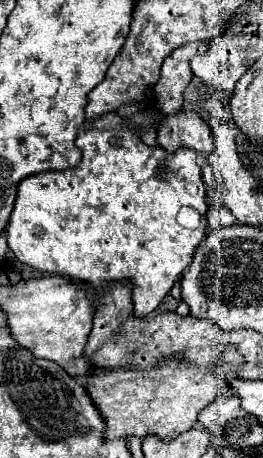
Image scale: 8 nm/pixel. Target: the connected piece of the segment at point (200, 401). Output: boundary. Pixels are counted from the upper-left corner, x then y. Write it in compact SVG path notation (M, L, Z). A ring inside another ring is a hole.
M234 348L224 352L224 360L224 366L192 368L192 364L172 358L148 372L132 372L130 368L116 368L116 372L94 372L86 380L84 388L106 422L104 438L128 440L130 436L158 436L164 442L172 442L178 434L196 424L202 408L206 408L216 396L224 396L224 378L236 376L234 372L242 364L240 354Z

